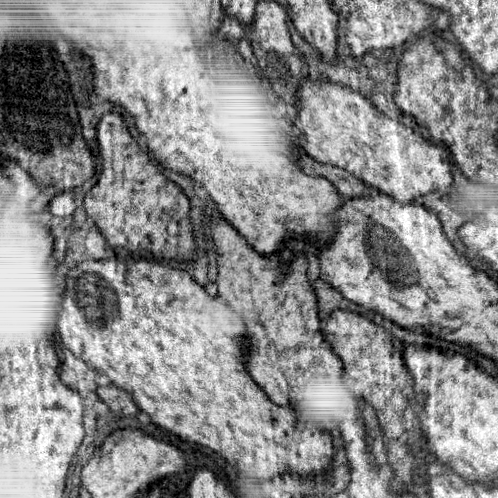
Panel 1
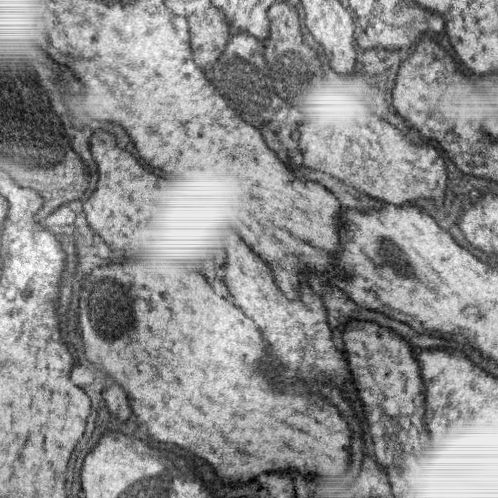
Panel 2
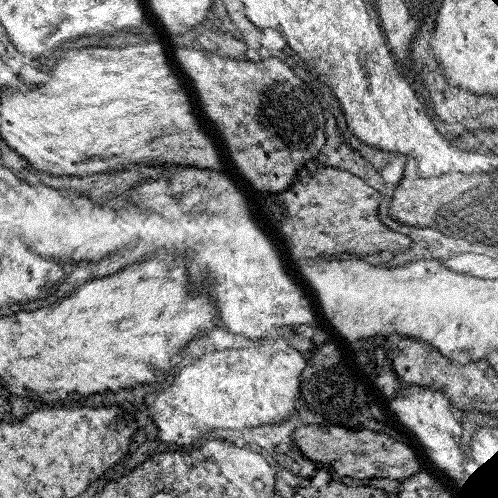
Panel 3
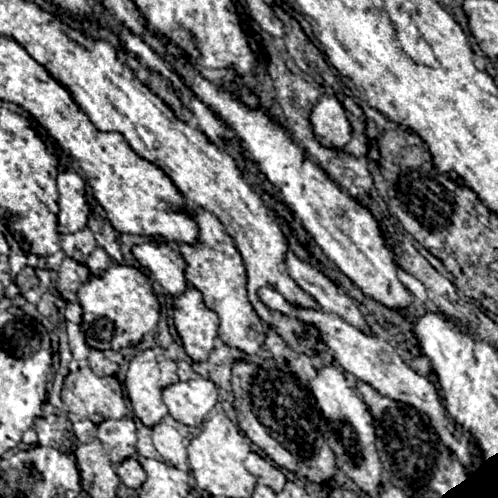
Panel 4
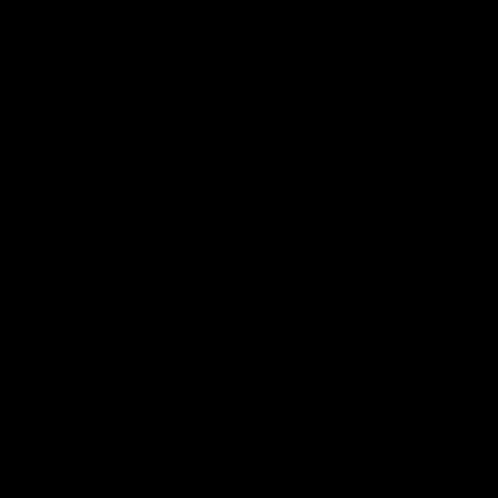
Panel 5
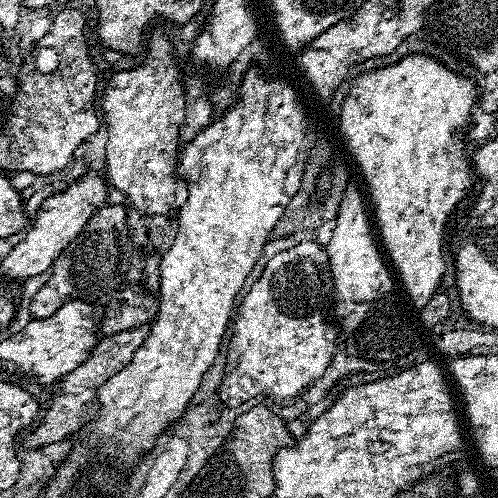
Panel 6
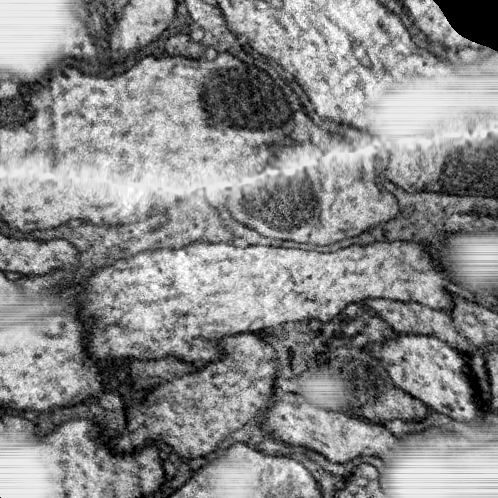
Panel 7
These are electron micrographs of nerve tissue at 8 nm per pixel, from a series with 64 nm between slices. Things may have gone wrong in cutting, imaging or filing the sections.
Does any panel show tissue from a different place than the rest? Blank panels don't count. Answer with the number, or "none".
4

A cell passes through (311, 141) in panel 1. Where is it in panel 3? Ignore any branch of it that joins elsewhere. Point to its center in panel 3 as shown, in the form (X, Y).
(250, 386)

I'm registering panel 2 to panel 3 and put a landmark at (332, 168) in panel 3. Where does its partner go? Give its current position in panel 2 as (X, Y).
(106, 250)

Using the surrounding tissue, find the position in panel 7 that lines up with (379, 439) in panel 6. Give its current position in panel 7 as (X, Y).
(353, 58)

